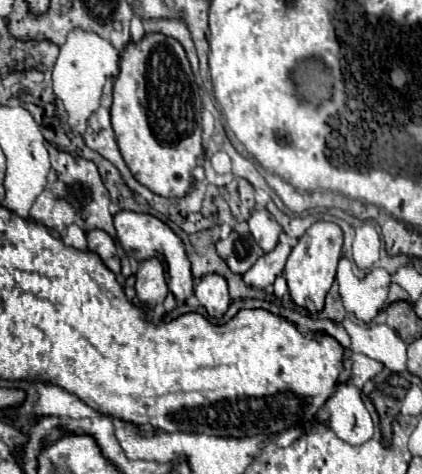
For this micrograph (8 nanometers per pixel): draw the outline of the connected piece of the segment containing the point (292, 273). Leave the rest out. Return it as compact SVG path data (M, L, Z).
M315 221L305 235L299 239L299 243L291 249L291 255L285 265L285 279L289 285L291 299L295 305L307 309L307 311L321 311L325 303L325 295L331 289L335 281L337 263L341 259L341 247L343 247L343 231L333 221Z

